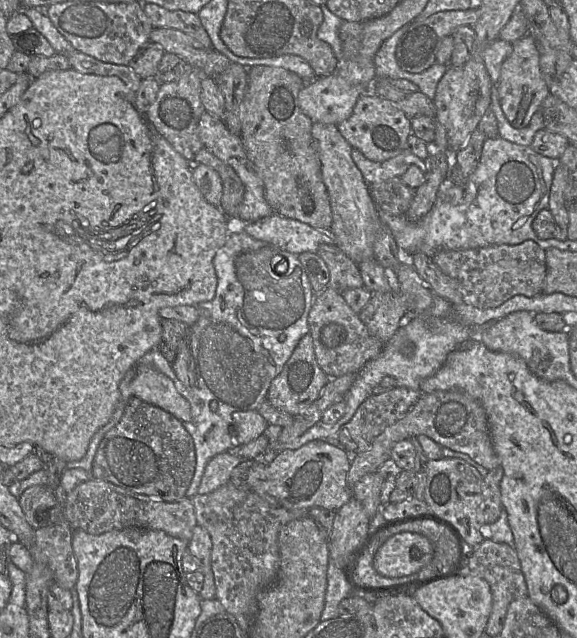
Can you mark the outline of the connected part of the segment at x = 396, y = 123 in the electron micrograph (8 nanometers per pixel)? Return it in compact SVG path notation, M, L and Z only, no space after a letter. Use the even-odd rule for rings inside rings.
M362 94L351 116L339 123L337 128L352 148L358 149L372 161L386 161L406 149L406 141L412 133L410 118L390 101L376 94Z

